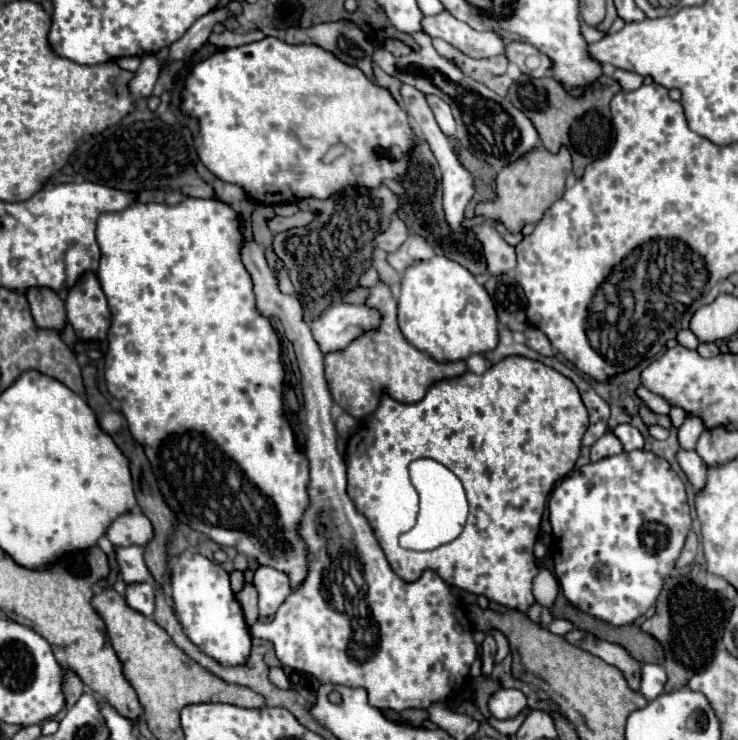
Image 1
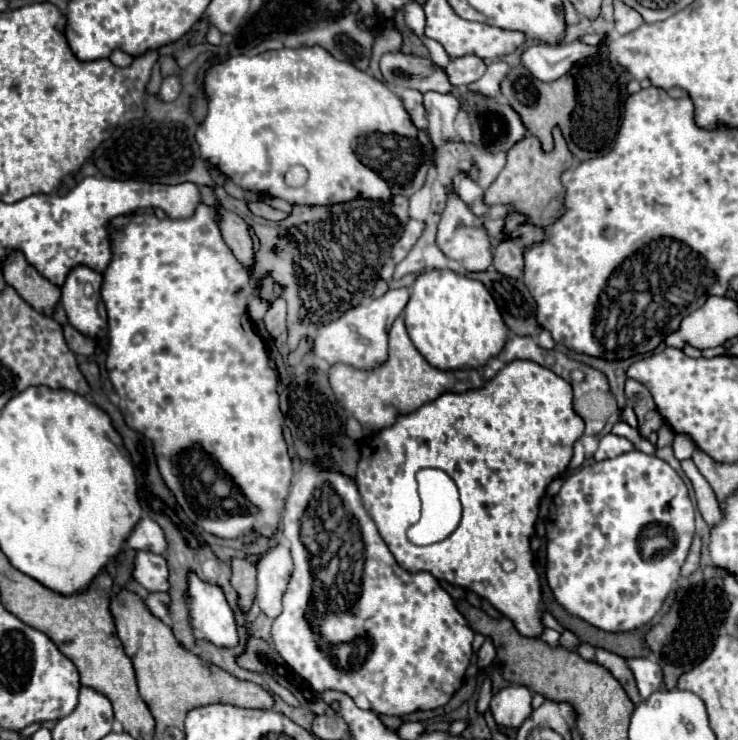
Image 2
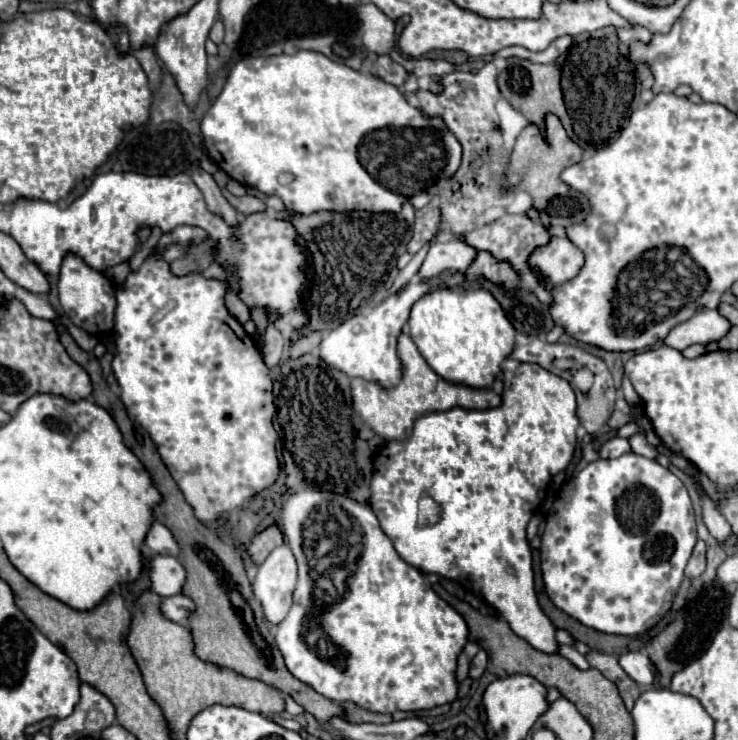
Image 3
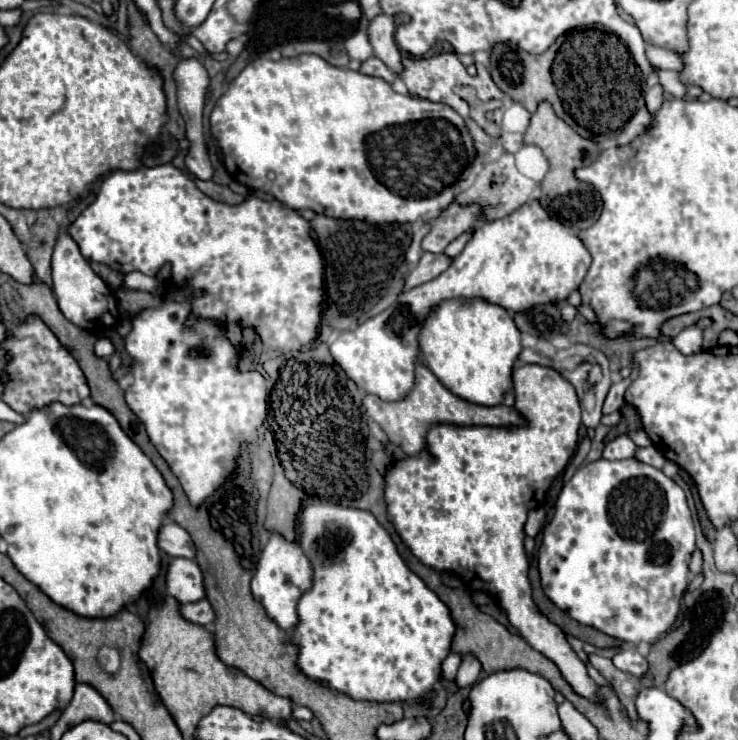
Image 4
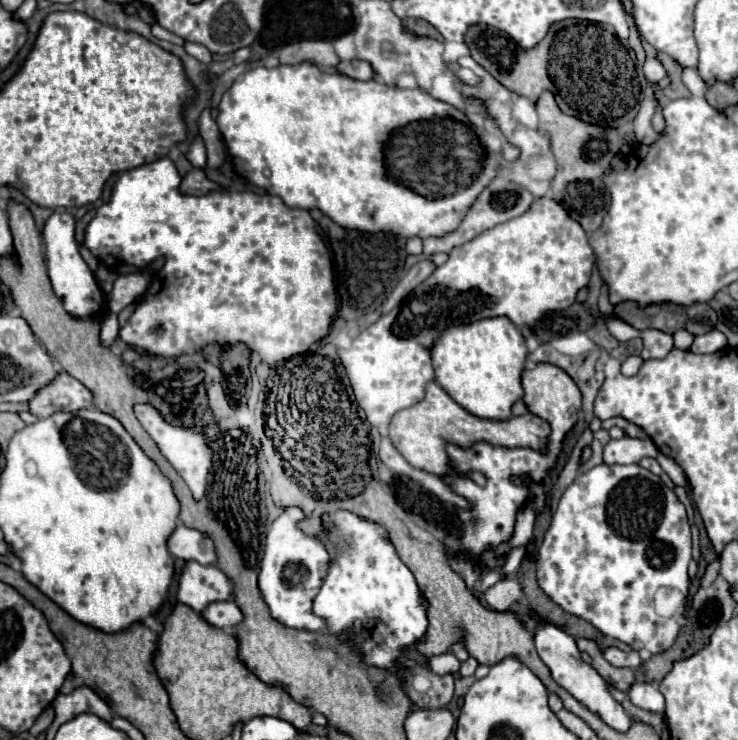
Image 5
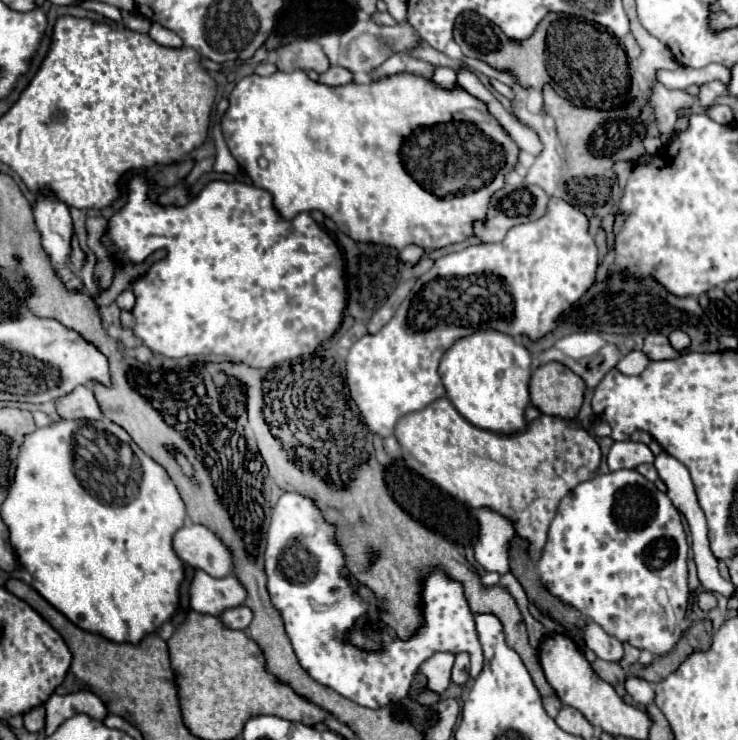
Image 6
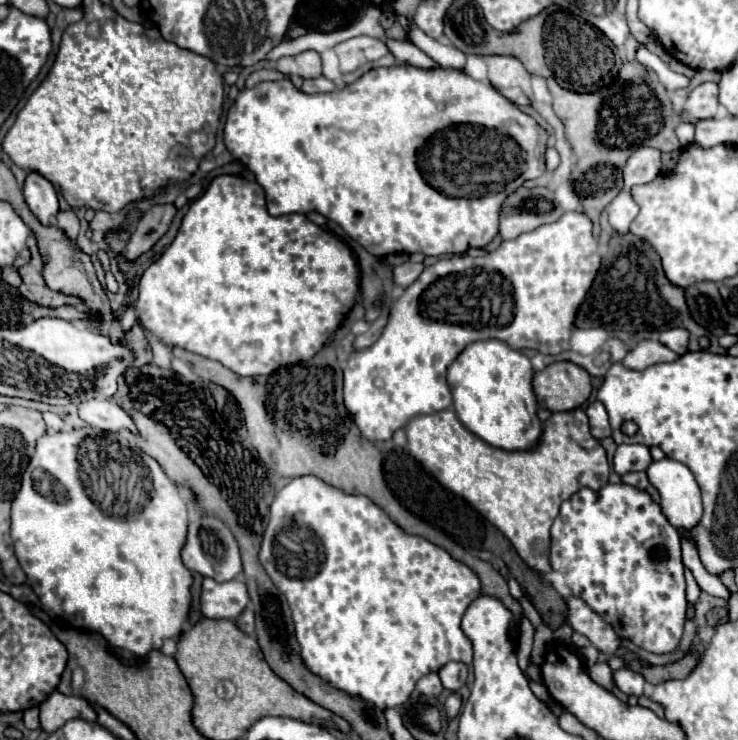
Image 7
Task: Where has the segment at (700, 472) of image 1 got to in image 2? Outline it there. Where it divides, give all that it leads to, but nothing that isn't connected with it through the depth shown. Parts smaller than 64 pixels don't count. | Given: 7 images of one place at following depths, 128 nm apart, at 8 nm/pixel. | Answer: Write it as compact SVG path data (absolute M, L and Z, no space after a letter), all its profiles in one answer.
M688 458L688 460L682 460L682 470L684 474L690 478L692 486L694 486L694 494L696 494L696 502L698 502L698 508L704 516L704 520L712 526L720 520L720 506L718 506L718 500L716 500L716 494L712 492L708 480L700 474L700 470L696 468L696 464Z

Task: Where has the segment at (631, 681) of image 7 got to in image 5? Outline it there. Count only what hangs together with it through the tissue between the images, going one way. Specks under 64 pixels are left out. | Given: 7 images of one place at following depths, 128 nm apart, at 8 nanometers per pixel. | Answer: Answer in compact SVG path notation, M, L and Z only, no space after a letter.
M634 682L628 696L630 696L632 704L636 704L638 708L644 708L644 710L650 710L650 712L664 712L664 708L666 708L666 700L656 684Z

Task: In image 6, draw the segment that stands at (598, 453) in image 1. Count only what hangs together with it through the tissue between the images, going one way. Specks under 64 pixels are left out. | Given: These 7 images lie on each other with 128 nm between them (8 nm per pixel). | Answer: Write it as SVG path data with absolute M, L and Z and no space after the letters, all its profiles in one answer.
M614 442L608 452L608 468L610 470L622 470L622 468L636 468L640 464L652 464L654 454L652 450L642 442Z

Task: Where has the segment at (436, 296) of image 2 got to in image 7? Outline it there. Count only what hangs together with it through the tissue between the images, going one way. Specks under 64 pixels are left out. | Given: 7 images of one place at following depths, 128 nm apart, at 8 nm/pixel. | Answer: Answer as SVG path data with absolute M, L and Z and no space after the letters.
M492 338L468 344L446 372L448 386L452 388L454 410L460 422L484 442L504 450L532 448L540 438L542 424L536 418L532 376L534 370L528 356L512 350L502 340Z

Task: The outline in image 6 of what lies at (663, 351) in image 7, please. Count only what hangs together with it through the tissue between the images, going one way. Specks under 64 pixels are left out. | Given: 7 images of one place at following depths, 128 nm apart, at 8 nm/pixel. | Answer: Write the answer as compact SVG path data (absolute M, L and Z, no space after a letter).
M634 350L634 352L630 352L630 354L626 354L620 362L618 362L618 370L622 372L622 374L626 374L626 376L634 376L634 374L640 374L640 372L644 372L644 368L648 366L648 356L644 354L644 352L640 352L640 350Z

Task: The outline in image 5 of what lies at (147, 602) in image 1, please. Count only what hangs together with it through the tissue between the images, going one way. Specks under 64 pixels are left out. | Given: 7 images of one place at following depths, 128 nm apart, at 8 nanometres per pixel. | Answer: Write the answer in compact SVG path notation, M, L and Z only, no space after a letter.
M212 602L212 604L208 604L208 608L204 612L200 612L200 616L208 624L212 624L216 628L226 628L226 630L232 630L244 618L240 608L234 602Z

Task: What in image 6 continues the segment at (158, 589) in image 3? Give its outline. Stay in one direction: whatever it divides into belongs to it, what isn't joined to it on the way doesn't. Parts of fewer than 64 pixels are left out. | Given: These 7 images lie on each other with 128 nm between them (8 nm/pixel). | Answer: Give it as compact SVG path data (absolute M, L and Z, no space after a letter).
M196 570L190 582L190 606L196 612L220 616L222 610L240 606L246 598L244 586L236 576L212 578L206 572Z

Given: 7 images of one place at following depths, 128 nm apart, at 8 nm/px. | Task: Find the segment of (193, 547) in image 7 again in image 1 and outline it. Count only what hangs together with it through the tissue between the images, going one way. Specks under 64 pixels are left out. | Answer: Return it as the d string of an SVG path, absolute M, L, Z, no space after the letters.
M130 510L130 512L118 516L108 526L106 538L114 546L132 546L132 544L144 546L152 538L152 524L142 512Z

